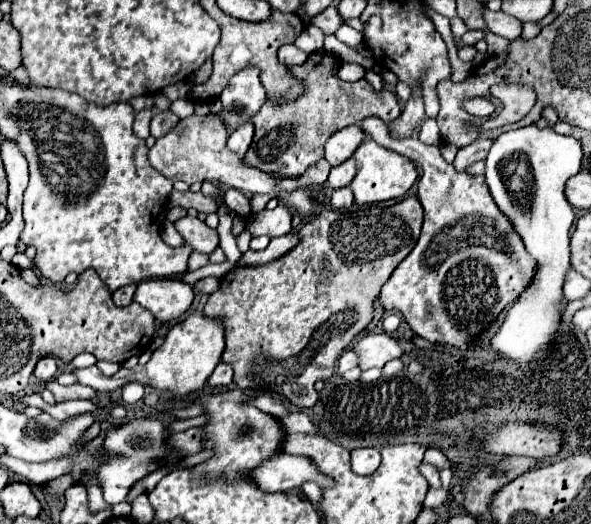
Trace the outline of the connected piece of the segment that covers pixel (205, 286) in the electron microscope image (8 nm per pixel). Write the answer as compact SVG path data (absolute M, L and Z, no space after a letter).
M206 277L206 279L200 279L198 283L196 283L196 289L198 291L202 291L202 293L212 293L212 291L216 291L220 287L220 281L216 279L216 277Z

